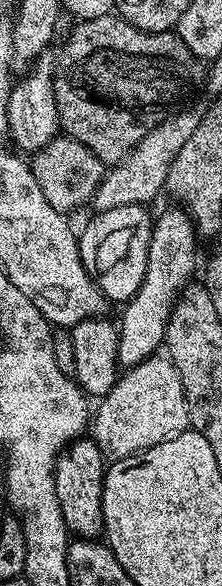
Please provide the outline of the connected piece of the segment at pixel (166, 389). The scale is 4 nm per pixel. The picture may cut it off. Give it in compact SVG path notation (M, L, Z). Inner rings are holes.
M165 355L147 357L120 374L98 405L91 419L91 437L108 462L119 461L167 441L186 432L190 426L181 377Z

